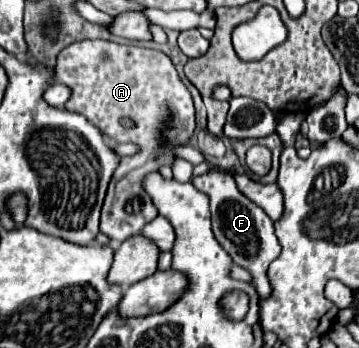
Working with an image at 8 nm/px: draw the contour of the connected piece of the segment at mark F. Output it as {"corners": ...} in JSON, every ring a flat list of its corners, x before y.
{"corners":[[209,169,207,173,193,177,191,183,201,193,205,193,211,201,211,221,213,221,215,239,231,255,235,265,247,269,253,275,253,287,257,289,259,297,263,299,265,295,269,295,269,281,267,281,265,271,271,265,271,261,275,261,281,253,281,245,275,237,273,221,259,205,255,205,251,199,247,199,239,191,231,173,221,173,217,169]]}

